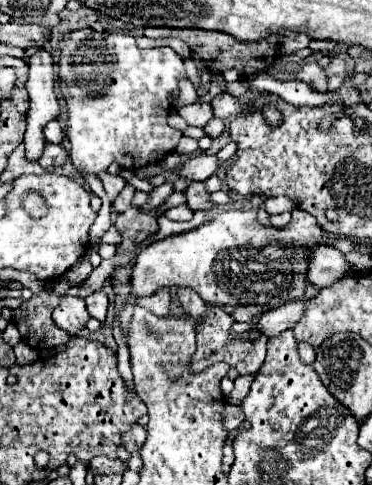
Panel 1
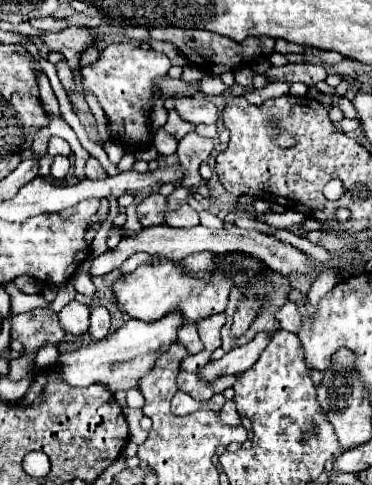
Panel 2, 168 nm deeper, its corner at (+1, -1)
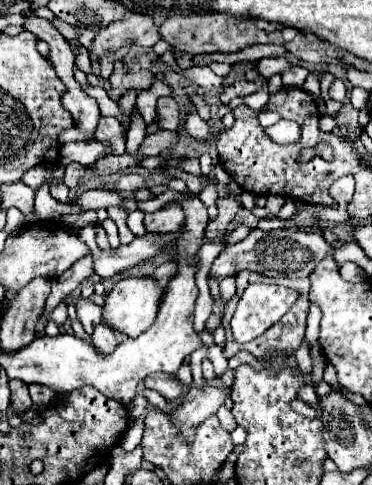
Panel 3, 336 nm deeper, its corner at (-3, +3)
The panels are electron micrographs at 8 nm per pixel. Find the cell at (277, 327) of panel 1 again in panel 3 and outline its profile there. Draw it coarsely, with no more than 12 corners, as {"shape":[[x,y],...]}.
{"shape":[[234,369],[192,385],[172,413],[186,441],[230,395]]}

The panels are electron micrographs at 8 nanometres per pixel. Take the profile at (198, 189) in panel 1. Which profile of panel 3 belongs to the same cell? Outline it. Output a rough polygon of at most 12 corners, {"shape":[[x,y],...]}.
{"shape":[[172,201],[156,211],[158,233],[180,231],[184,215]]}

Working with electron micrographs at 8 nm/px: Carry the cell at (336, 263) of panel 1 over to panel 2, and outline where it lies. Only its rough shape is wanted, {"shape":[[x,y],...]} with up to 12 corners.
{"shape":[[152,225],[92,259],[92,277],[134,253],[182,261],[210,251],[260,257],[284,275],[314,273],[300,249],[252,229]]}

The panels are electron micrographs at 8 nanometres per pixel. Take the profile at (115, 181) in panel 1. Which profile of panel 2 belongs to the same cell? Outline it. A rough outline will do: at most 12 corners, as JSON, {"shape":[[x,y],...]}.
{"shape":[[96,157],[86,161],[86,177],[106,177],[104,167]]}

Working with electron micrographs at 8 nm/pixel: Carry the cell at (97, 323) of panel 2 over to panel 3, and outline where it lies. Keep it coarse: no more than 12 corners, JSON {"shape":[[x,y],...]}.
{"shape":[[96,325],[92,343],[100,353],[110,353],[116,347],[112,327]]}

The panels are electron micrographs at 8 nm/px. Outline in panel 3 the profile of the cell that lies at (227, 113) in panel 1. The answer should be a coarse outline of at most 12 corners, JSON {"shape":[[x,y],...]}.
{"shape":[[174,97],[158,99],[162,129],[180,127],[180,107]]}

